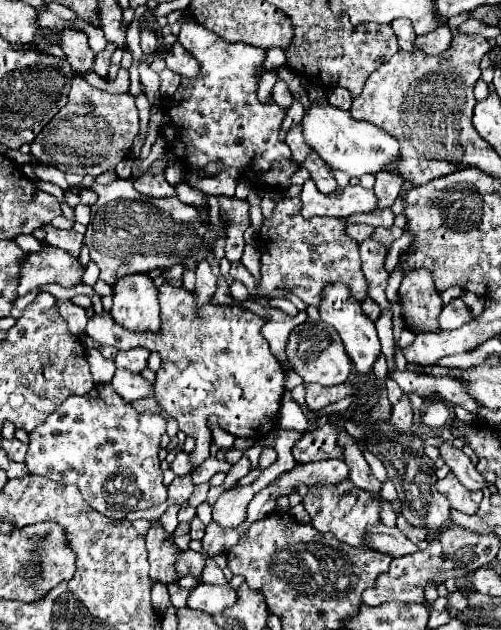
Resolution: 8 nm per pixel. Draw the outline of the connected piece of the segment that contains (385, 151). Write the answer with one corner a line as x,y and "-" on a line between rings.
329,103
311,105
307,109
303,117
303,135
307,145
311,145
319,153
319,157
329,163
329,167
345,171
349,177
361,177
365,173
375,175
379,171
397,171
397,163
401,157
399,141
371,123
355,121
349,111
341,111
337,107
331,107

